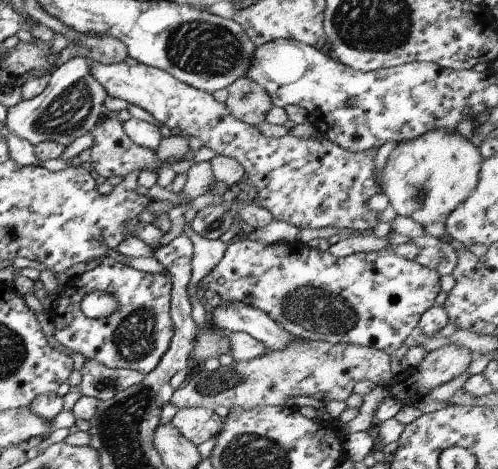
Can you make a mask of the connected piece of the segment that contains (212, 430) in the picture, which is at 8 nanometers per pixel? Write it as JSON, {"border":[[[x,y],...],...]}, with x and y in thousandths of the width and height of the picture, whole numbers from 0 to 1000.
{"border":[[[376,868],[359,872],[341,896],[349,915],[392,951],[442,921],[448,891],[424,872]]]}

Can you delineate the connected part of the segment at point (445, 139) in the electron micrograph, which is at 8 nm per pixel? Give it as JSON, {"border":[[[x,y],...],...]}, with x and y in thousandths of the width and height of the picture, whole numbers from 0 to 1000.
{"border":[[[878,271],[831,296],[801,301],[777,333],[773,354],[755,371],[753,384],[763,401],[761,409],[777,418],[779,437],[795,458],[827,465],[845,482],[890,475],[898,458],[952,405],[966,348],[962,318],[940,296],[914,277],[900,279],[890,271]]]}

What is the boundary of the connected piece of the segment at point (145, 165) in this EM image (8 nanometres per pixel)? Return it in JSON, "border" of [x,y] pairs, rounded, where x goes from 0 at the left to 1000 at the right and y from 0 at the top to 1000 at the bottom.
{"border":[[[231,237],[205,239],[197,258],[185,269],[181,277],[185,290],[185,309],[179,318],[179,337],[175,339],[175,352],[189,369],[189,373],[207,375],[207,380],[219,380],[219,375],[251,375],[267,362],[299,362],[307,371],[327,354],[327,348],[335,345],[341,352],[355,345],[351,337],[337,337],[331,343],[323,343],[305,320],[287,316],[277,307],[271,307],[245,275],[245,260],[235,256]]]}

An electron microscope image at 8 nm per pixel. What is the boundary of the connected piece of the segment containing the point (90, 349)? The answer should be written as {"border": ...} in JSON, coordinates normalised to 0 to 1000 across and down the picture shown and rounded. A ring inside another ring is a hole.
{"border":[[[207,546],[195,567],[139,595],[116,623],[114,648],[100,676],[108,699],[104,714],[118,733],[147,751],[159,751],[171,765],[191,765],[221,787],[273,789],[291,802],[315,780],[349,710],[341,676],[343,612],[345,601],[335,584],[277,578],[247,561],[231,559],[223,548]],[[181,618],[217,623],[235,642],[237,650],[219,674],[181,680],[169,672],[163,640]]]}

